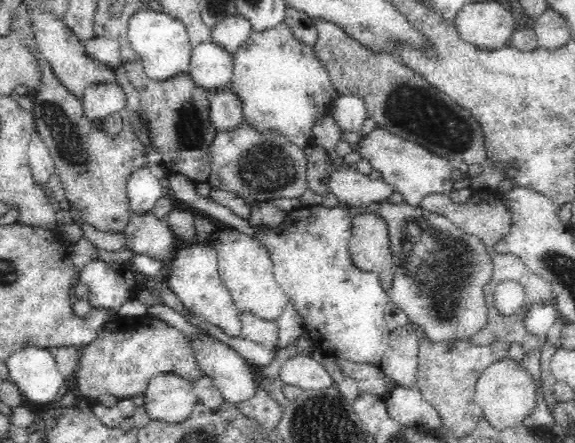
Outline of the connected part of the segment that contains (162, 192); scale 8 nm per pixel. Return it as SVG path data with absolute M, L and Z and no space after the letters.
M141 167L137 169L129 183L127 183L127 195L129 195L129 203L133 213L141 215L141 213L149 213L155 203L159 199L169 199L175 201L175 191L171 187L163 187L159 179L155 179L155 175L149 171L149 167Z

